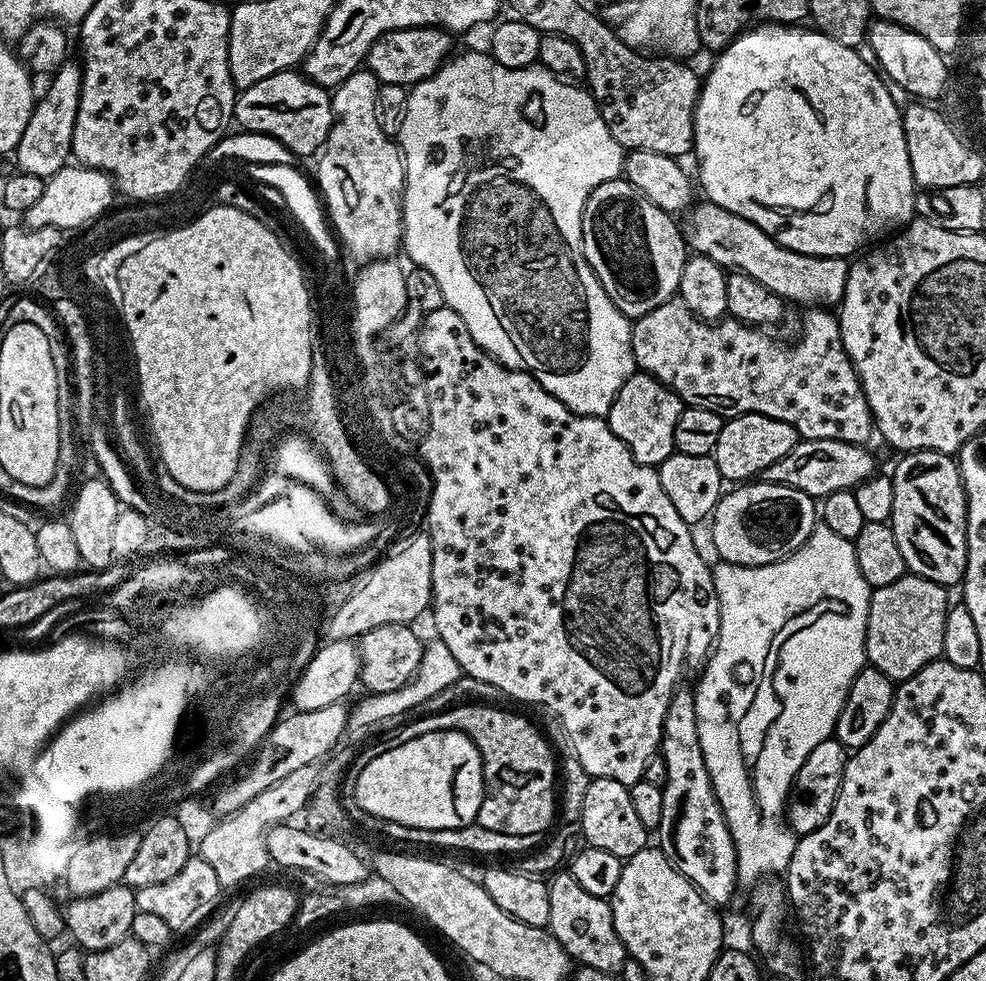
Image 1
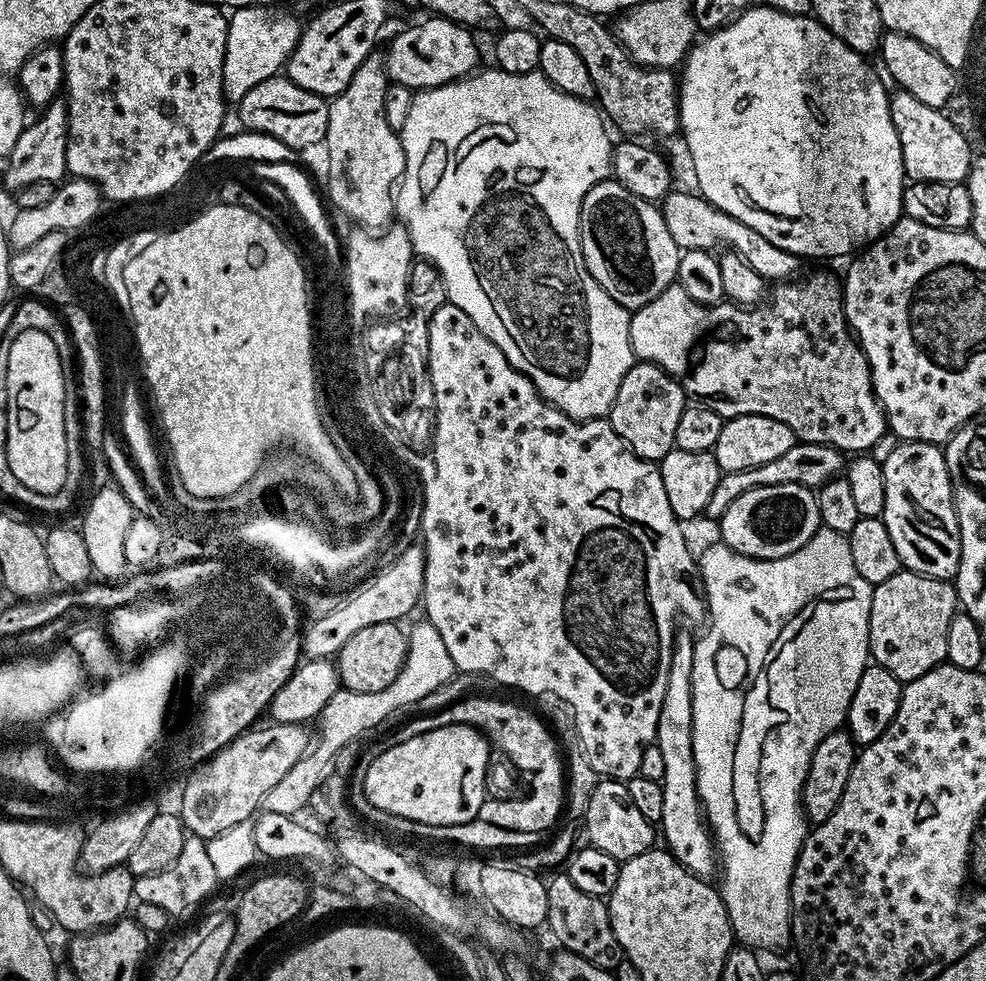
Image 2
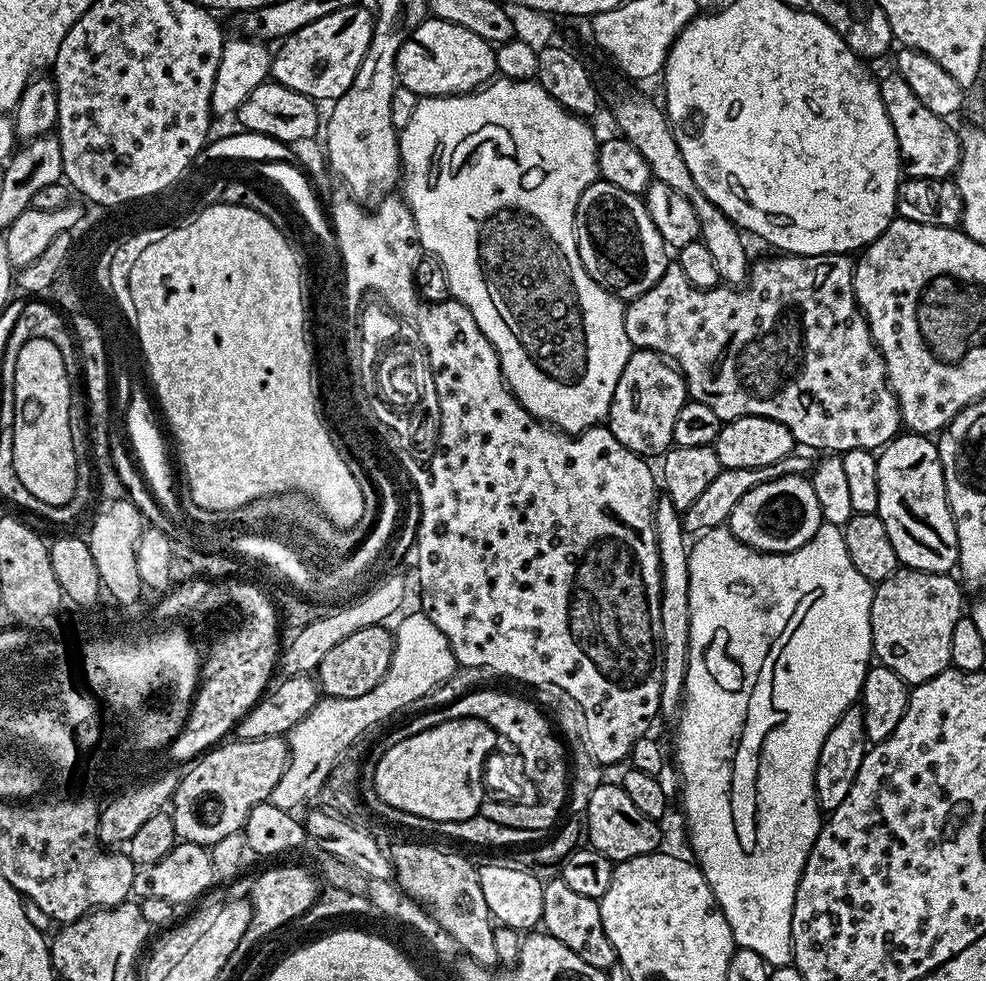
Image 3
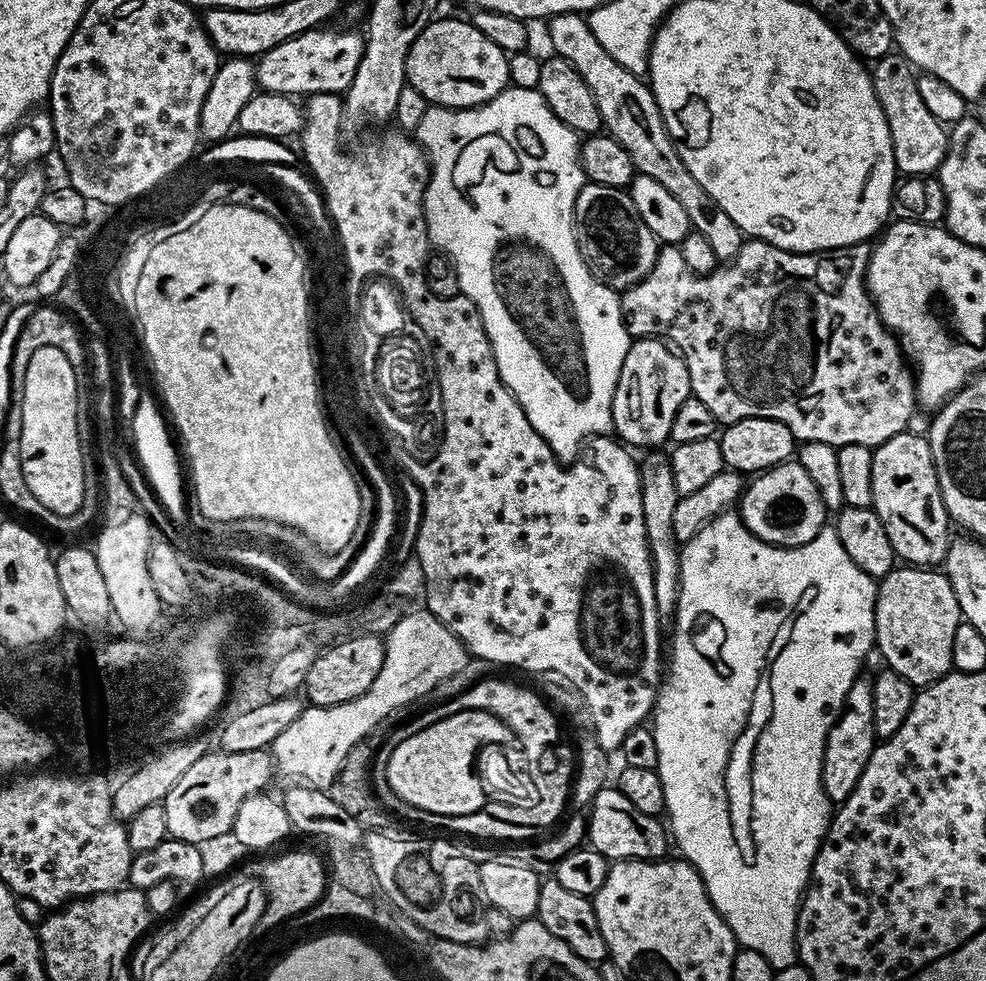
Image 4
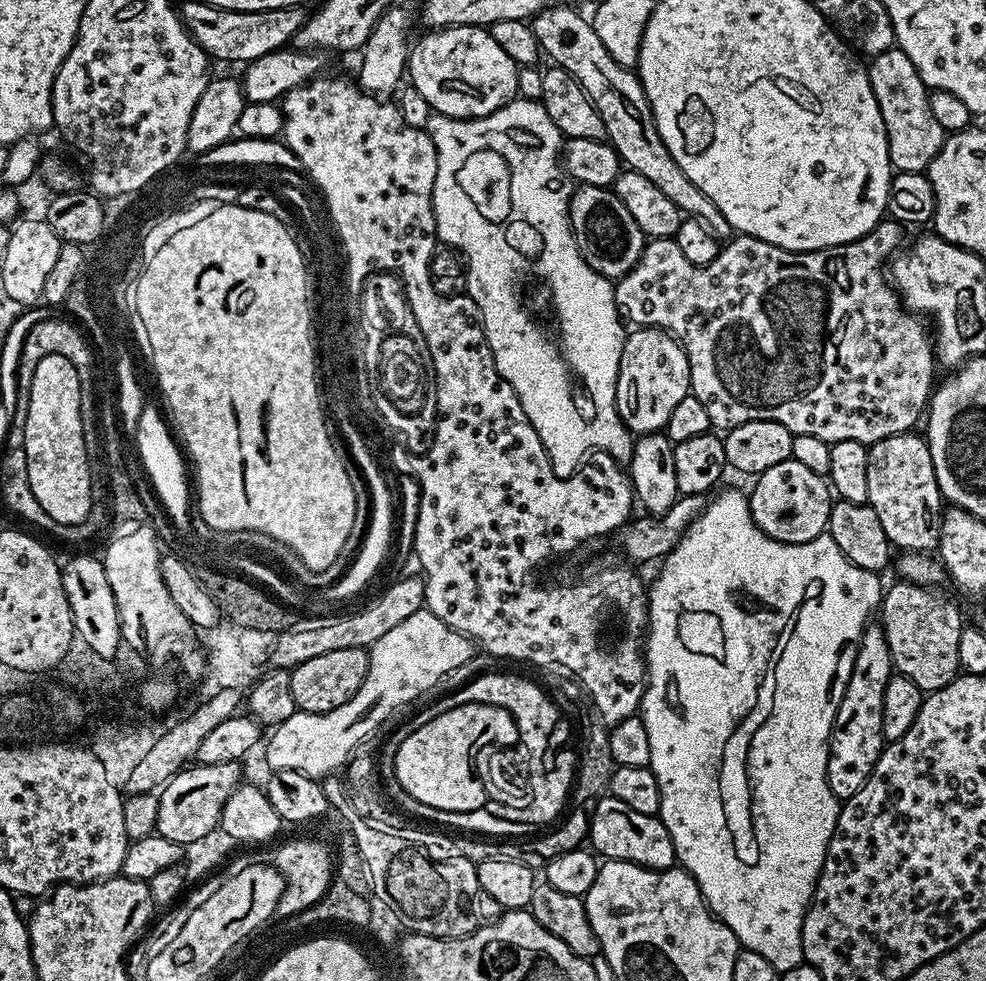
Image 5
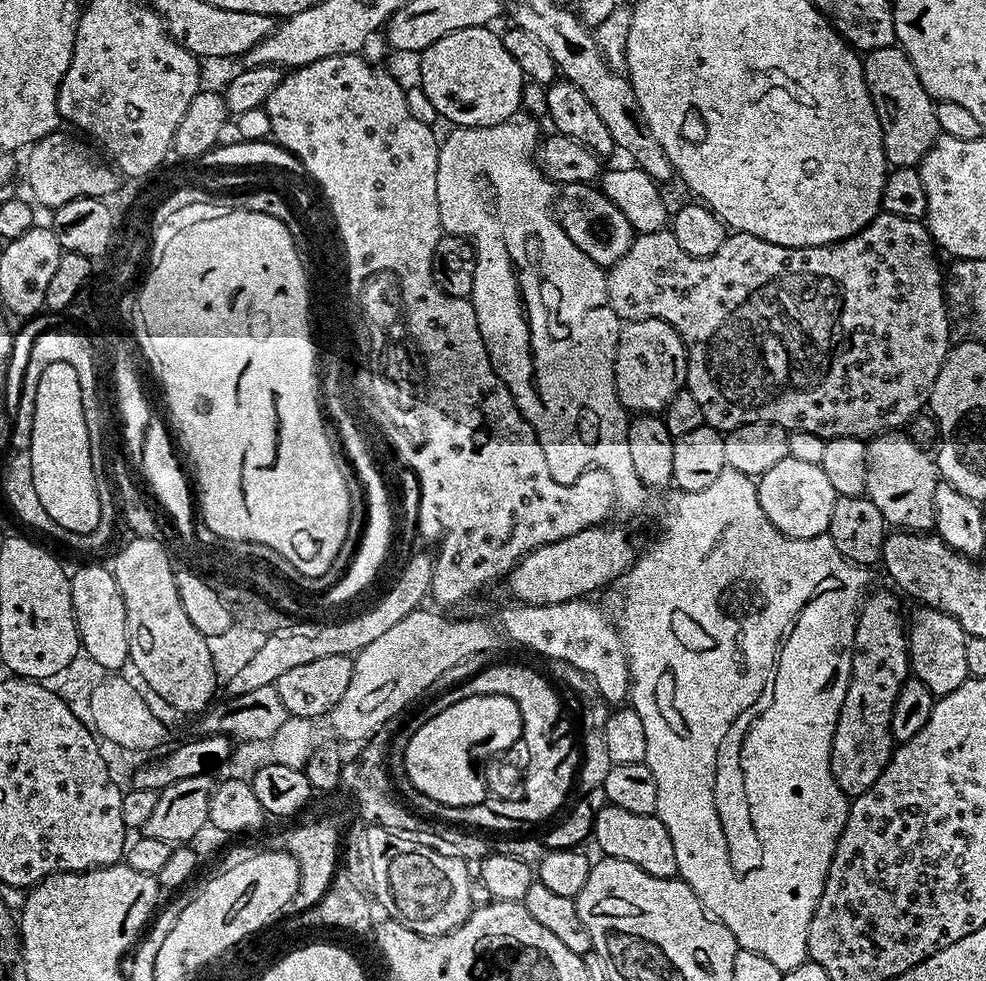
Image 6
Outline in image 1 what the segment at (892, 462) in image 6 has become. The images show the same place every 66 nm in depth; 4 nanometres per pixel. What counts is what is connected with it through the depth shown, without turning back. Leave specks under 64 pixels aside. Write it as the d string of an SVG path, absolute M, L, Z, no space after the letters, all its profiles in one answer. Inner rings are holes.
M934 450L906 452L899 459L896 469L891 469L890 472L894 486L894 510L890 523L894 530L894 538L898 538L898 550L902 550L902 558L906 562L908 572L913 576L930 578L930 582L938 582L945 586L959 585L964 579L968 557L968 507L959 463L949 453Z

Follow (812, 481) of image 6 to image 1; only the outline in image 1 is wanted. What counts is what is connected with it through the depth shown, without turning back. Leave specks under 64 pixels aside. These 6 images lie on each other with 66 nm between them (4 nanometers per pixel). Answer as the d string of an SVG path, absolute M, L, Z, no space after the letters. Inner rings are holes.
M744 482L733 492L725 491L717 502L710 517L712 524L712 544L716 547L719 559L726 564L745 564L753 568L763 564L773 564L775 560L782 560L797 552L810 538L813 528L818 524L818 504L815 499L802 490L794 490L790 486L770 484L767 482Z

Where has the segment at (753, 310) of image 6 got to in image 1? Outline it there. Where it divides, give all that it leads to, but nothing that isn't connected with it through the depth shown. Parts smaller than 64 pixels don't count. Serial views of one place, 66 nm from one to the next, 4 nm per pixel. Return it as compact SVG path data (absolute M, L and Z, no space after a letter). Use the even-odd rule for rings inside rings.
M673 298L665 302L662 306L658 306L654 310L650 310L650 314L639 317L632 326L632 353L636 359L636 367L641 372L648 373L656 380L662 381L670 390L674 390L680 395L680 399L684 401L687 407L702 406L702 410L714 410L719 416L731 418L734 416L744 416L748 412L754 414L762 414L766 418L774 418L786 422L796 432L797 437L806 440L817 440L818 438L826 438L827 440L837 440L838 442L850 442L851 444L867 445L868 439L874 436L874 421L872 419L872 411L866 402L866 394L860 385L858 374L854 370L854 366L850 362L850 358L846 354L846 350L842 346L842 334L840 333L840 321L835 315L832 316L827 307L812 306L807 309L808 312L804 316L804 333L800 336L797 344L783 344L780 340L775 340L772 336L767 336L767 331L761 330L759 327L751 324L742 324L738 320L725 318L715 321L716 340L712 336L692 336L692 327L698 324L695 316L692 315L690 309L685 306L684 301L679 298Z

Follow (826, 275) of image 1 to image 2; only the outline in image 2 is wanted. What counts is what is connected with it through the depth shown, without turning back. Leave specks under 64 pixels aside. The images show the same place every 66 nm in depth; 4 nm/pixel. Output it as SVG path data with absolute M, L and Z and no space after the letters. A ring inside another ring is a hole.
M669 191L659 205L659 210L664 215L666 230L670 230L670 238L674 238L674 242L682 250L712 252L721 248L734 251L742 258L746 258L746 262L750 262L750 266L754 266L756 273L765 282L784 282L795 277L792 275L799 270L800 264L802 264L801 257L774 246L774 242L770 242L770 238L762 238L762 234L758 234L758 230L730 218L730 214L718 210L709 200L705 200L695 191L692 191L693 193L676 191Z

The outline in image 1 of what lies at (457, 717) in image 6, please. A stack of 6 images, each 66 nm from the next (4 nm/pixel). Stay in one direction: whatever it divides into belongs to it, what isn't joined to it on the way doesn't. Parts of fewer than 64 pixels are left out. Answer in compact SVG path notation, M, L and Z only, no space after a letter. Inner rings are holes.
M443 729L441 732L426 733L400 746L386 750L358 774L356 802L366 814L377 821L400 824L406 828L460 828L476 823L476 815L484 801L484 763L474 742L458 729Z

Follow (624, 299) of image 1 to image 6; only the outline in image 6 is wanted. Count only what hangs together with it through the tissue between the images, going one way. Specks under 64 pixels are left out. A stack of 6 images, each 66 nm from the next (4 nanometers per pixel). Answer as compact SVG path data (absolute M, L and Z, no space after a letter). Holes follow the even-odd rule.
M592 184L563 185L559 189L554 211L562 230L566 230L566 238L570 238L570 242L574 242L582 254L586 254L601 268L611 268L618 258L622 258L622 254L626 254L626 250L630 250L634 239L632 224L599 187Z

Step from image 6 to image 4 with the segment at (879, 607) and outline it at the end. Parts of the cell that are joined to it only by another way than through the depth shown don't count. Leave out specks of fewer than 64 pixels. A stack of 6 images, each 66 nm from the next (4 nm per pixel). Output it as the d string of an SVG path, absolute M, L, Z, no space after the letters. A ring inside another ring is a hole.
M858 678L850 686L844 699L844 708L839 718L828 731L822 762L822 786L828 799L842 802L858 786L858 778L862 778L862 770L866 770L866 762L870 762L870 754L876 749L878 737L874 730L874 694L872 680Z

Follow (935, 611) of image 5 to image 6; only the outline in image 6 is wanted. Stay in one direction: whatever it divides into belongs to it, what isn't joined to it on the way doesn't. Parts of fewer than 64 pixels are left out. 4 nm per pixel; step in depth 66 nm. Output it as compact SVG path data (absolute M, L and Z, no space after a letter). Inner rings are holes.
M927 606L917 609L912 616L912 624L910 620L906 628L910 672L931 690L933 696L939 698L950 694L950 690L958 690L962 682L970 679L966 666L966 642L969 635L950 614Z

